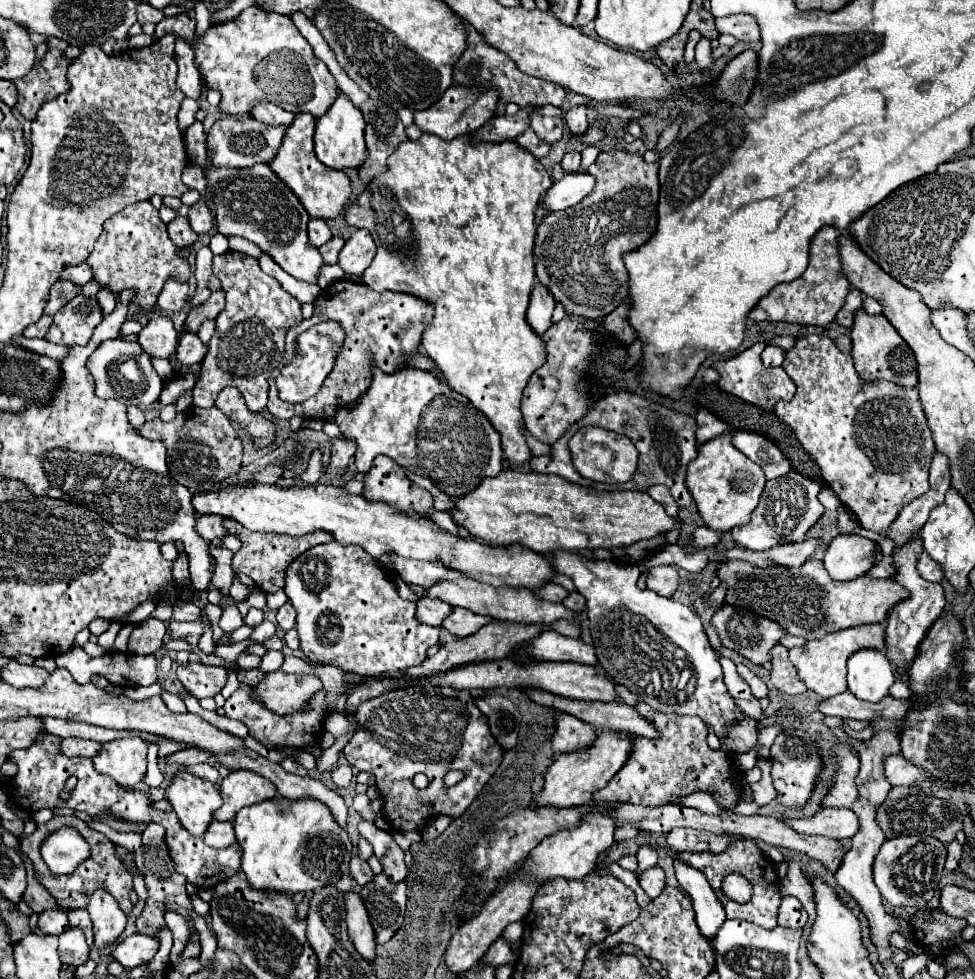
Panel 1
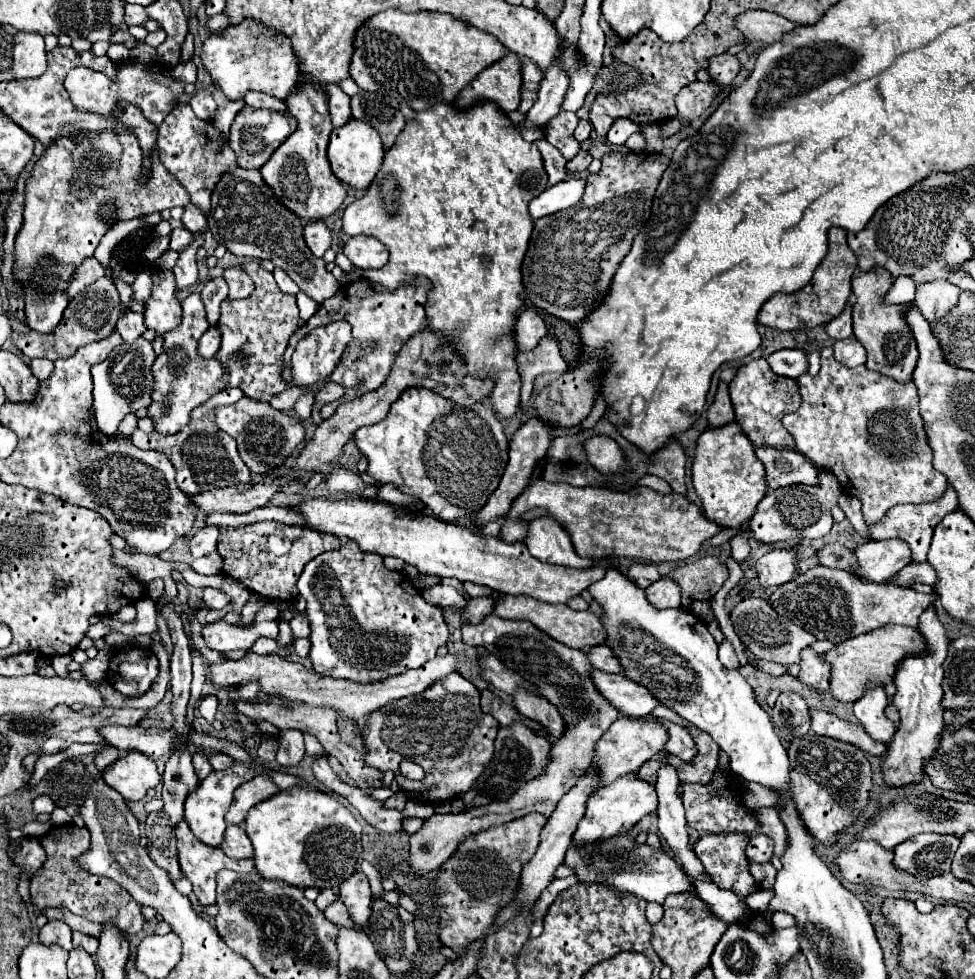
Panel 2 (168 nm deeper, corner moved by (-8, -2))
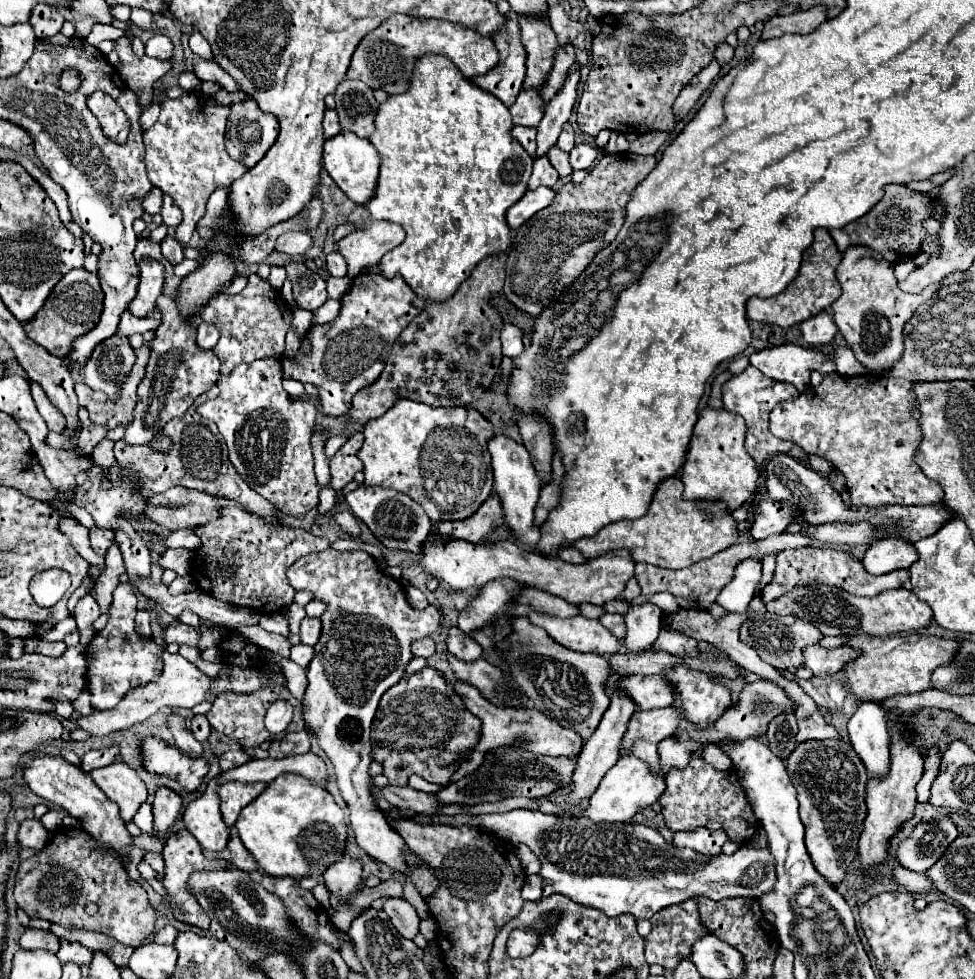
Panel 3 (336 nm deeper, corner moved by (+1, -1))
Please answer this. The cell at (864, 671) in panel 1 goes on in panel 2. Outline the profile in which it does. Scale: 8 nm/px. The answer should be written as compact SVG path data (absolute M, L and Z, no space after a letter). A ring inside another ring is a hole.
M868 682L866 692L854 702L854 714L864 724L864 730L884 744L888 744L896 732L896 726L884 716L886 706L888 698L884 686L874 682Z

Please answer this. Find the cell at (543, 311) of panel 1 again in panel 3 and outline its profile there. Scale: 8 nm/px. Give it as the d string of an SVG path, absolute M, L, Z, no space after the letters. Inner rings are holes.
M503 325L501 329L501 343L503 343L503 355L505 357L517 357L519 351L523 351L523 333L515 325Z

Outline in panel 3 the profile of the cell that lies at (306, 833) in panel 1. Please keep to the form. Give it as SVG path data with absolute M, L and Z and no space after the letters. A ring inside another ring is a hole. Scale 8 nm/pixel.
M291 773L275 777L265 791L243 809L235 829L265 873L293 879L305 875L321 877L329 865L343 857L347 839L343 809L333 801L327 789Z

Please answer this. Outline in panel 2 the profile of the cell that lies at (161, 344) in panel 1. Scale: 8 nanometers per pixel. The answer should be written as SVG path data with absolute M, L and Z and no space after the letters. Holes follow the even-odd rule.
M160 270L160 274L152 274L154 290L152 298L146 302L146 328L152 328L158 336L180 326L180 302L176 298L176 288L172 286L172 272Z

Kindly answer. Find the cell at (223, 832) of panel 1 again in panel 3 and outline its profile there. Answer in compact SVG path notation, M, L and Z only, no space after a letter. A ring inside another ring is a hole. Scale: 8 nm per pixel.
M231 835L231 841L227 843L227 849L219 851L219 853L211 853L211 857L219 857L219 859L225 859L229 861L231 865L235 865L237 869L243 869L243 871L257 871L259 869L259 863L251 857L251 853L245 849L245 845L241 843L241 839L235 835Z

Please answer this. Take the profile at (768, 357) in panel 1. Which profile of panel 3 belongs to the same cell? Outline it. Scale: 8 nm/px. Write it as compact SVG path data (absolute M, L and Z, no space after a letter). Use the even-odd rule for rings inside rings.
M791 343L755 351L749 355L749 361L763 375L775 381L793 383L799 389L799 393L803 393L809 387L809 373L813 369L823 375L837 373L835 361L829 353L823 353L819 347L807 349Z

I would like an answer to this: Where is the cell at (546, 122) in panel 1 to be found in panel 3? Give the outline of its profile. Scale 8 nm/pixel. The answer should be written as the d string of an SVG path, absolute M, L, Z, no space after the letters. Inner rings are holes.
M551 149L551 153L549 153L549 161L551 161L551 165L557 169L557 173L561 175L561 177L567 177L567 175L571 175L573 173L573 169L571 169L571 165L569 165L569 153L563 153L561 149Z

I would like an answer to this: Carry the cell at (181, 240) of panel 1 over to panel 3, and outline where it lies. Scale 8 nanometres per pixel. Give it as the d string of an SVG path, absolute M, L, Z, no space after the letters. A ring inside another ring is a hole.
M165 237L161 241L161 253L163 257L171 263L171 265L177 265L183 261L183 247L179 245L177 239L171 239L171 237Z

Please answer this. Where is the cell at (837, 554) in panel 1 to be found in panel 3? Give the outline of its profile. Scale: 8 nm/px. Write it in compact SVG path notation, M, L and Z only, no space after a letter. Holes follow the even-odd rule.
M885 537L867 549L863 565L871 575L885 575L895 569L909 569L917 559L919 553L913 543L899 537Z

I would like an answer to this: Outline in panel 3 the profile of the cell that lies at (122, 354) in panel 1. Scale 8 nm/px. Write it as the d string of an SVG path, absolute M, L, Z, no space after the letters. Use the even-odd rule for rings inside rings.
M111 335L99 347L95 347L93 355L85 363L83 381L91 389L105 391L107 395L115 395L123 377L131 371L135 363L135 353L125 337Z

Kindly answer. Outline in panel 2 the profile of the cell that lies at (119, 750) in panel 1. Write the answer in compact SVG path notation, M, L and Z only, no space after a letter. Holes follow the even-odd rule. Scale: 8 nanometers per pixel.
M128 750L114 764L106 766L102 770L102 778L126 800L140 800L148 788L160 784L160 774L154 760L138 750Z

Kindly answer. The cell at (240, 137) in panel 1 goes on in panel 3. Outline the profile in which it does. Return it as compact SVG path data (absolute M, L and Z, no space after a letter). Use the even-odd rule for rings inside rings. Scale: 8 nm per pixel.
M251 99L231 105L225 133L227 153L247 167L253 167L275 143L279 131L277 123L277 117L263 113Z

